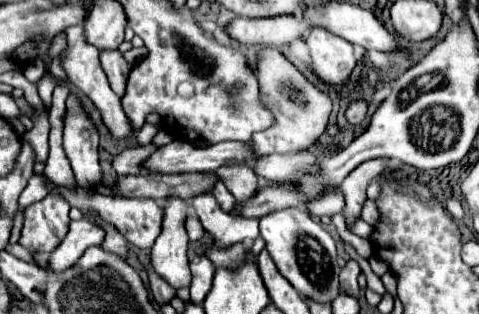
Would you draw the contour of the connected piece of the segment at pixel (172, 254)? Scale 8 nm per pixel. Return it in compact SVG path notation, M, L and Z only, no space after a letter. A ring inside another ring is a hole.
M168 197L162 201L164 207L162 233L152 247L154 271L176 289L190 285L190 269L186 257L188 233L184 229L188 205L190 201L182 197Z

